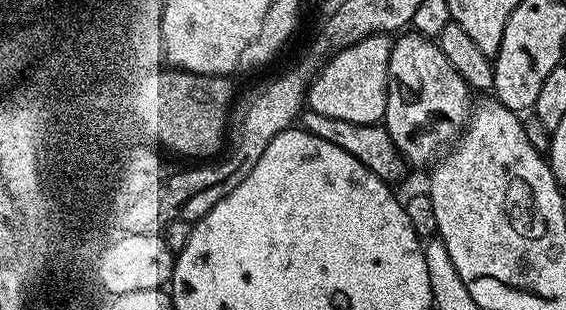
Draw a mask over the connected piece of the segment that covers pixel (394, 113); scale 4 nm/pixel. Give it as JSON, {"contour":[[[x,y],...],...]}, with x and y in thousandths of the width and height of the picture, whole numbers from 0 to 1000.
{"contour":[[[740,106],[717,110],[701,110],[693,142],[686,197],[686,310],[675,397],[686,413],[708,500],[723,529],[733,532],[753,523],[756,510],[761,516],[772,497],[770,481],[792,445],[797,452],[822,400],[823,368],[830,352],[830,329],[827,332],[830,284],[816,261],[816,248],[809,248],[809,235],[802,235],[802,210],[788,197],[788,171],[781,171],[776,135]]]}

